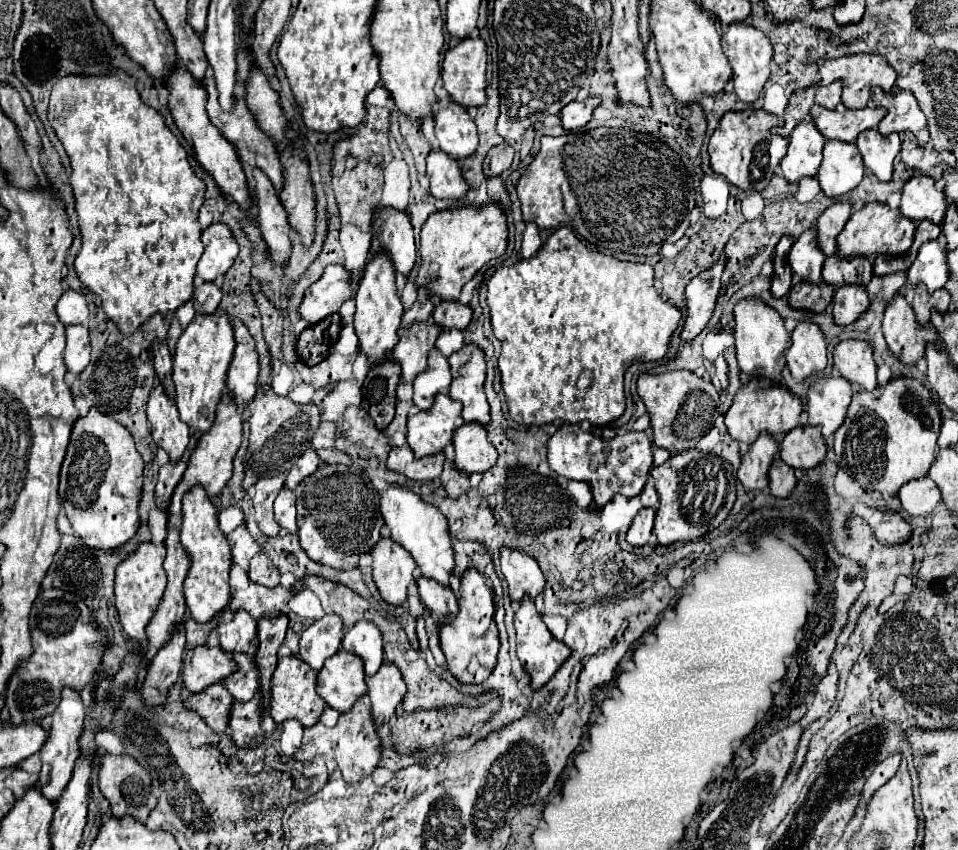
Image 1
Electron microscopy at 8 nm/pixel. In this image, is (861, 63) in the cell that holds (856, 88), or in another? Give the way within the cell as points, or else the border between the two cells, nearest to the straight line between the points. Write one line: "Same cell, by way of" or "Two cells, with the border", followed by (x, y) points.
Same cell, by way of (858, 85)

